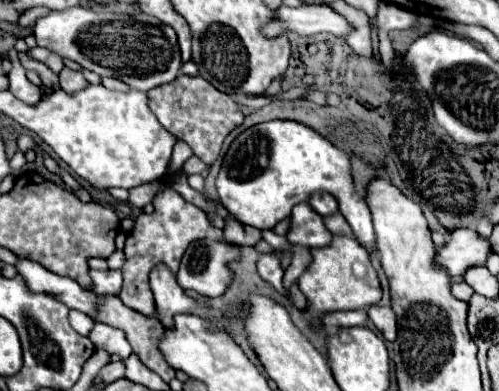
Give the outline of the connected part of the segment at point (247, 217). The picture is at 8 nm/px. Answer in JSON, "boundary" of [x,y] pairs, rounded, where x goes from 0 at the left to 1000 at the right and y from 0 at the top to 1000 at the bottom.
{"boundary":[[[547,304],[491,330],[463,366],[447,407],[447,427],[435,453],[435,488],[439,514],[471,560],[515,586],[547,586],[563,560],[579,555],[591,524],[615,519],[635,488],[663,494],[715,616],[735,632],[735,642],[752,627],[739,529],[707,468],[703,402],[611,315]]]}

